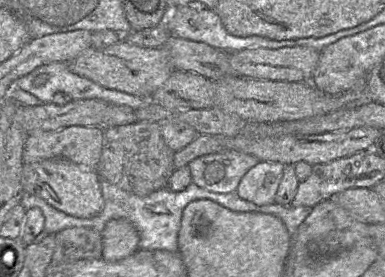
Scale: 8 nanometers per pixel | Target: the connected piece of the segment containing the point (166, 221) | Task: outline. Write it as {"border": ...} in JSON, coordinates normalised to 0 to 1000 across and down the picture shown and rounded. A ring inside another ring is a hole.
{"border":[[[262,646],[260,679],[270,722],[270,747],[255,776],[236,787],[200,787],[177,776],[135,747],[109,715],[62,693],[52,722],[52,736],[68,758],[88,747],[101,751],[114,776],[112,830],[88,859],[81,881],[99,881],[125,848],[145,845],[148,838],[182,819],[221,819],[265,841],[281,798],[322,787],[348,812],[361,845],[361,899],[434,903],[442,910],[457,910],[462,906],[462,838],[470,812],[475,758],[494,729],[517,718],[548,722],[608,765],[673,765],[712,776],[738,805],[756,859],[771,834],[777,812],[810,762],[808,747],[761,747],[756,740],[735,744],[719,733],[673,744],[623,715],[613,690],[603,697],[556,697],[519,679],[504,661],[496,661],[478,690],[470,693],[449,693],[434,679],[423,679],[374,711],[327,693],[288,664],[278,650]]]}

